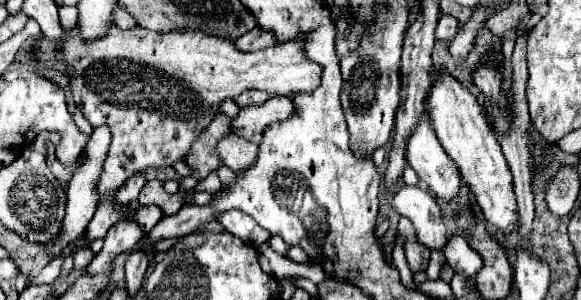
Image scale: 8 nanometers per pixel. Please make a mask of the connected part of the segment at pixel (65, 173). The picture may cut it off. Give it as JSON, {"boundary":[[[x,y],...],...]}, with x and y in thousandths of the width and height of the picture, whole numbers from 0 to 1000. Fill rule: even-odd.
{"boundary":[[[83,473],[79,493],[83,493],[83,553],[86,553],[86,567],[93,573],[93,587],[96,587],[100,600],[117,607],[117,600],[124,593],[124,573],[131,573],[131,547],[120,547],[120,553],[103,547],[100,527],[96,527],[96,493],[93,493],[90,473]]]}

